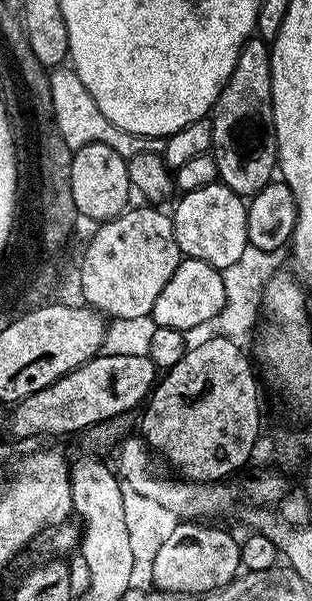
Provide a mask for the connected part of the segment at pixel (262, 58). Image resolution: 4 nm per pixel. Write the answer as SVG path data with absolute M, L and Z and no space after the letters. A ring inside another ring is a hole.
M257 36L246 39L236 68L224 84L212 111L212 157L223 186L243 196L258 194L278 170L278 141L274 131L270 46Z

